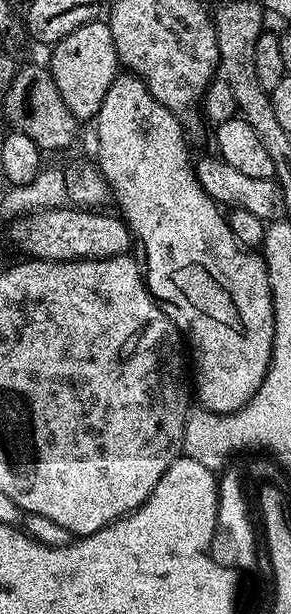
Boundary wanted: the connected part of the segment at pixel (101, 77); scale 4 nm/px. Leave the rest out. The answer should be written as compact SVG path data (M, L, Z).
M103 18L91 20L73 30L73 34L58 40L50 52L49 71L65 106L75 115L76 121L94 121L95 115L101 110L101 102L105 102L109 86L113 86L116 76L121 72L110 23Z

